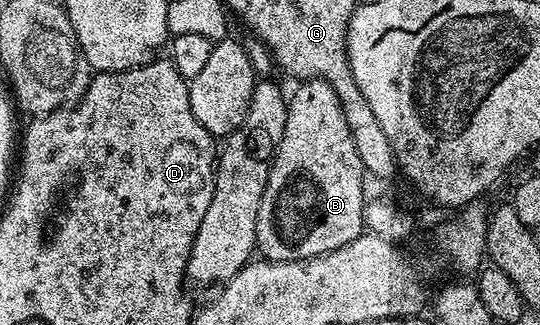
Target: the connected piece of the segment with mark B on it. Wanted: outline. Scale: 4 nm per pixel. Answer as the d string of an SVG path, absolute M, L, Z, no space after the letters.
M306 80L295 87L288 96L286 130L282 130L282 142L278 142L276 153L272 156L266 190L262 194L262 206L258 206L256 246L263 259L274 262L309 260L338 250L366 232L366 173L362 158L358 158L358 150L354 150L354 138L350 138L350 128L346 126L340 99L326 80Z

